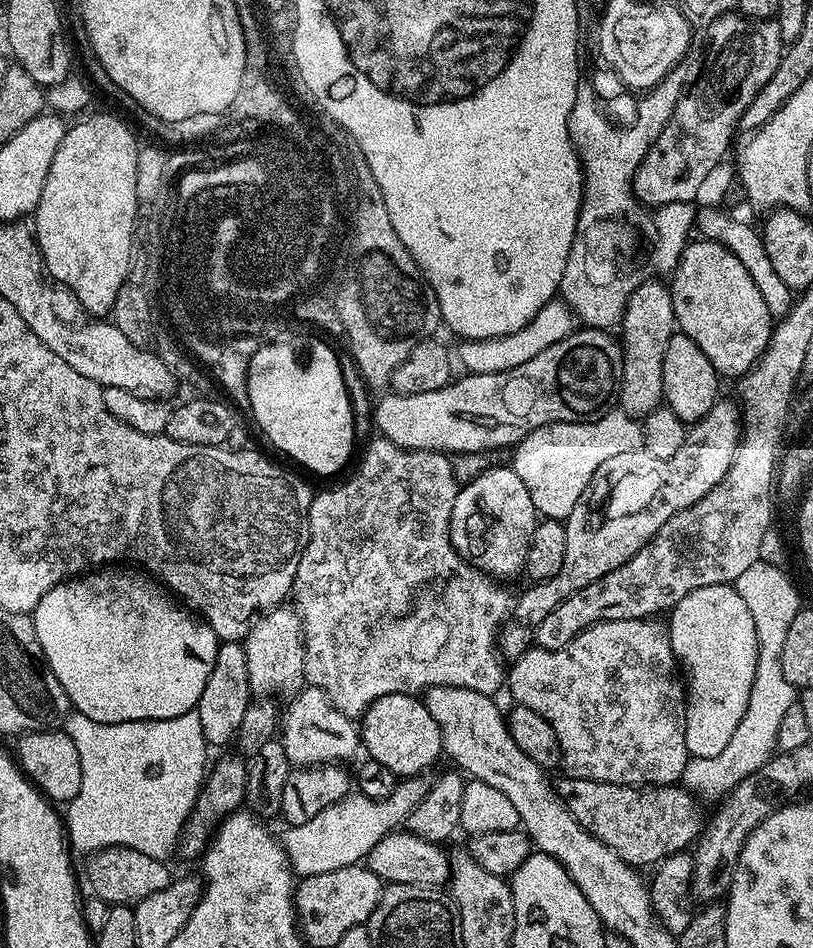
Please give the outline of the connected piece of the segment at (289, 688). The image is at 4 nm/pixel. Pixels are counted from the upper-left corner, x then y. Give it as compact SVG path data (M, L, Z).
M295 607L269 608L249 627L242 643L246 654L246 674L250 678L253 697L285 696L288 698L305 687L304 631Z

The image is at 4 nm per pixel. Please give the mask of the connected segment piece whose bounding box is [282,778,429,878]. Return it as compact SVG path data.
M420 778L401 779L385 800L361 794L346 795L340 801L326 806L308 822L289 827L288 833L282 836L288 867L297 877L303 878L360 864L380 839L389 832L397 831L412 815L418 802L422 802L429 790L429 785L422 781Z

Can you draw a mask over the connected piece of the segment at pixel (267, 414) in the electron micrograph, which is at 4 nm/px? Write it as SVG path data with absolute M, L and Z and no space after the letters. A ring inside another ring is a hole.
M264 344L256 353L248 356L248 388L250 416L256 419L264 436L280 452L297 460L304 468L320 476L332 476L352 456L352 444L356 440L352 425L352 407L348 391L342 382L342 370L338 370L337 349L328 344L316 344L308 352L308 361L300 364L296 352L288 344Z

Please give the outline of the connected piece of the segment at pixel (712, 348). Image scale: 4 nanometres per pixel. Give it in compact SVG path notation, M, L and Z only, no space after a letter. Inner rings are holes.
M693 239L680 255L670 291L679 331L700 347L721 377L743 376L768 349L774 318L766 310L754 279L726 246Z

